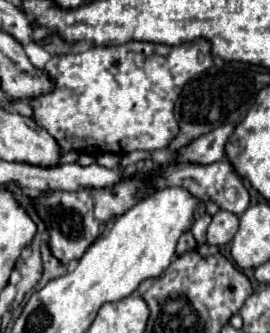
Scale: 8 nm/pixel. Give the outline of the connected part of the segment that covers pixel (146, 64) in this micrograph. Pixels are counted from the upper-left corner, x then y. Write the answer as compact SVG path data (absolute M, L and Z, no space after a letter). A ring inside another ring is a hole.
M196 39L188 45L166 47L158 43L128 41L122 45L100 45L80 53L56 55L48 61L46 73L56 81L56 89L48 95L30 101L34 121L44 127L62 147L62 153L74 149L98 157L102 153L126 155L130 151L164 149L176 135L178 123L174 119L174 103L182 87L198 73L212 67L212 53L208 39Z

